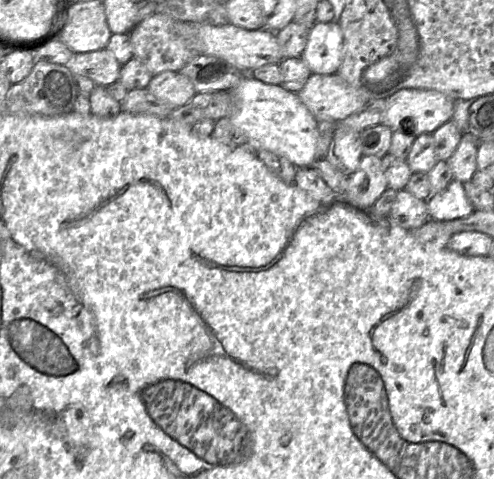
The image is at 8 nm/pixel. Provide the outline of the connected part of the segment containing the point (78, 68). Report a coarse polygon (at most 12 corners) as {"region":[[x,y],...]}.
{"region":[[107,49],[74,53],[65,66],[73,75],[106,87],[122,65]]}

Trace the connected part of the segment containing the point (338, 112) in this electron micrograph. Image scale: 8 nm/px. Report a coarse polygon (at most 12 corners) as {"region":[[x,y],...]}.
{"region":[[311,73],[297,95],[318,122],[367,104],[336,73]]}

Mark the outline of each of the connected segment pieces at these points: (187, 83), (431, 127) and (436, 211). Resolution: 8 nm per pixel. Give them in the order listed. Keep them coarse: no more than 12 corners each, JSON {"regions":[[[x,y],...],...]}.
{"regions":[[[177,71],[153,76],[146,88],[171,109],[196,94]],[[427,89],[385,99],[381,124],[432,134],[452,119],[454,100]],[[453,179],[427,200],[429,218],[467,217],[475,210]]]}

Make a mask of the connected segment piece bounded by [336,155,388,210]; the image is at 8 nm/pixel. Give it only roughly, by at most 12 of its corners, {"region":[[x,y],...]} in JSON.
{"region":[[362,156],[342,197],[369,209],[388,188],[381,159]]}

